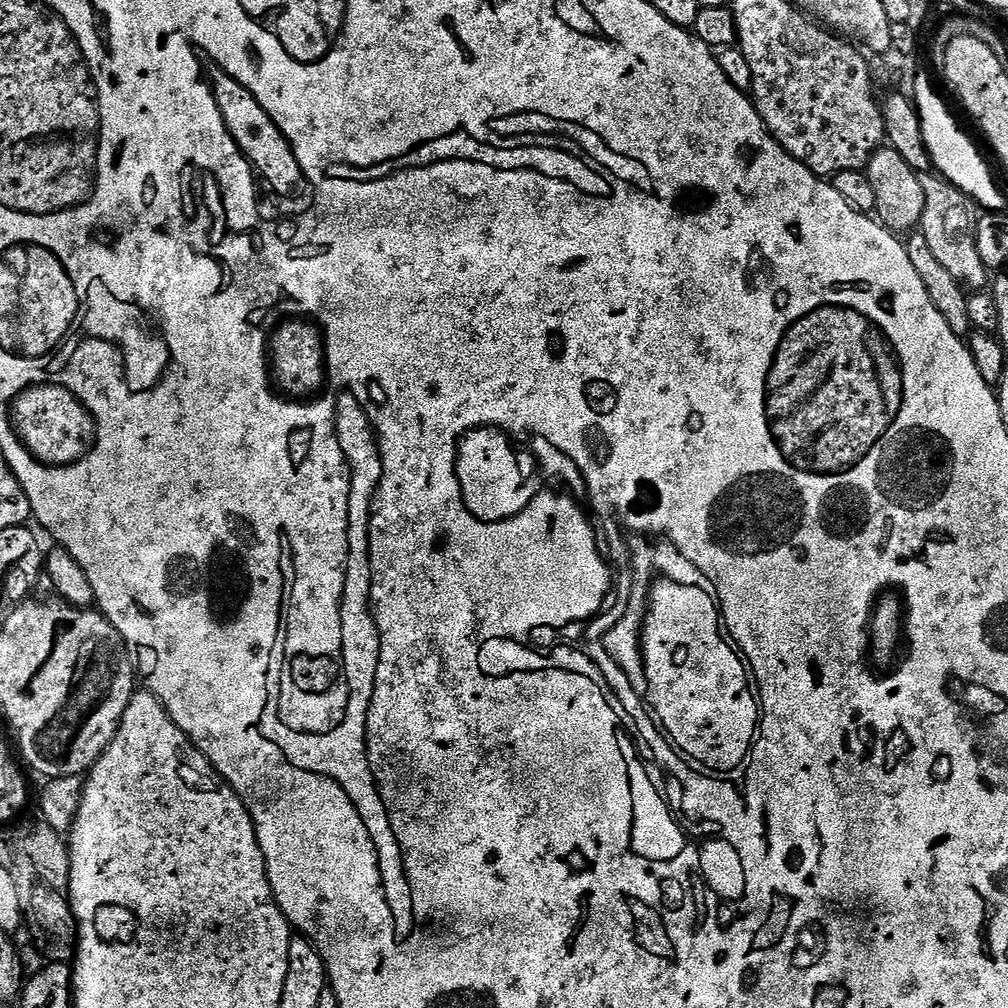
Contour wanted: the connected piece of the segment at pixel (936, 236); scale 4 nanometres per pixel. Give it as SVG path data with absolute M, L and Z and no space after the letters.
M925 175L923 181L926 206L922 210L919 231L923 232L930 250L938 257L938 262L942 262L942 266L950 274L954 274L956 281L963 284L965 289L987 289L990 284L990 269L982 262L982 254L978 254L976 227L980 216L977 205L971 196L967 196L939 175Z

